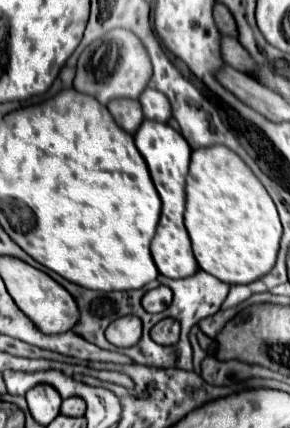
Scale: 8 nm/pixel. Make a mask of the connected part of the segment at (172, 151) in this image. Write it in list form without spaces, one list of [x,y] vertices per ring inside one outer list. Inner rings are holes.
[[[143,120],[139,130],[135,132],[135,146],[145,158],[153,184],[161,196],[163,208],[161,208],[161,220],[157,226],[157,232],[151,240],[151,256],[155,260],[157,270],[167,278],[187,278],[187,274],[195,274],[199,270],[189,234],[183,224],[183,210],[185,210],[185,176],[189,172],[189,156],[191,148],[187,140],[181,136],[181,132],[173,130],[169,124],[163,122],[151,122]]]

